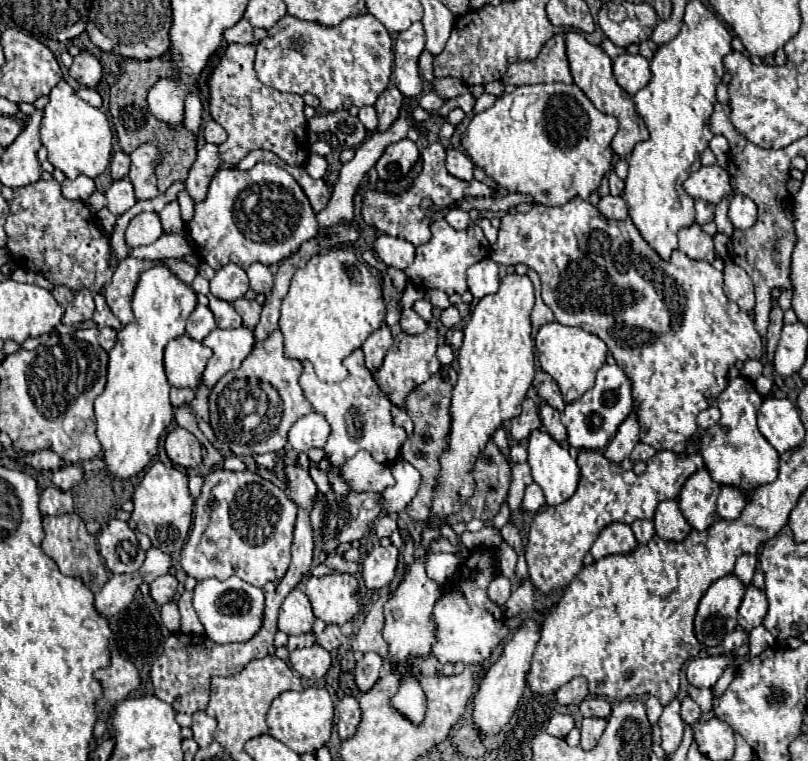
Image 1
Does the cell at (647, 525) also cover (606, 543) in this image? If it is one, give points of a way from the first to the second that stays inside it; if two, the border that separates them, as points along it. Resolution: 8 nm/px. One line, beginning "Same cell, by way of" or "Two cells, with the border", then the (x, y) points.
Two cells, with the border (631, 525), (631, 530), (633, 530), (633, 534), (637, 539), (638, 545)

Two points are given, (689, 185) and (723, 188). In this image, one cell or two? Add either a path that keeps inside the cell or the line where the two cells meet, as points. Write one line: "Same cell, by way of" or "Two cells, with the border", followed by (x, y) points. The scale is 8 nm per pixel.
Same cell, by way of (714, 193)

